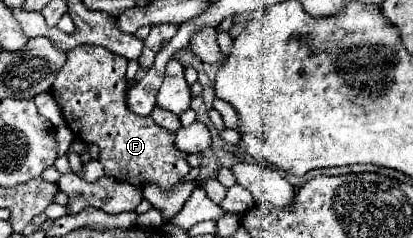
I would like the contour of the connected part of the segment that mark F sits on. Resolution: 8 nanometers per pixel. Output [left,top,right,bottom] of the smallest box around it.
[51,45,191,191]

